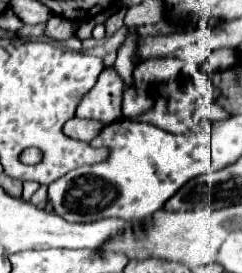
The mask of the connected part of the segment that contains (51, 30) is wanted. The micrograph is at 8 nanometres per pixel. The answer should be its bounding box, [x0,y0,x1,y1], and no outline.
[45,16,75,40]

